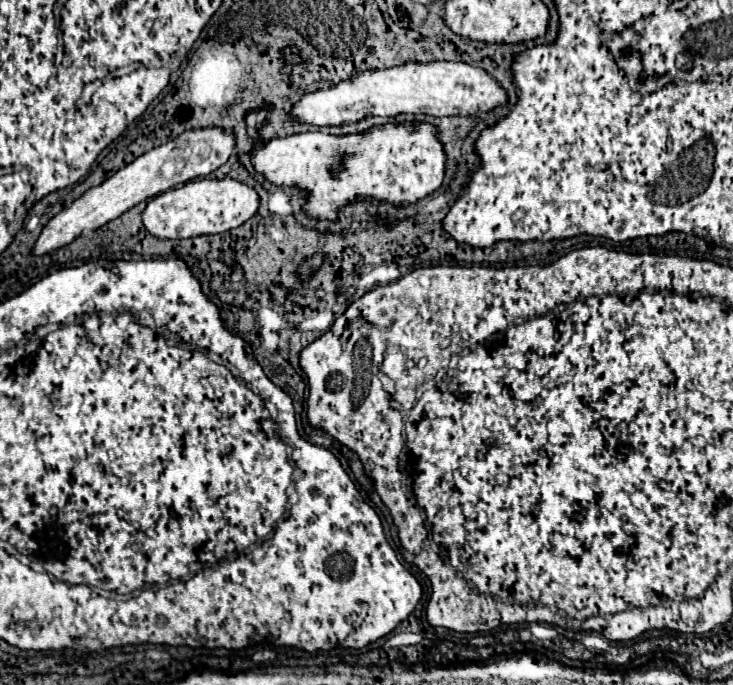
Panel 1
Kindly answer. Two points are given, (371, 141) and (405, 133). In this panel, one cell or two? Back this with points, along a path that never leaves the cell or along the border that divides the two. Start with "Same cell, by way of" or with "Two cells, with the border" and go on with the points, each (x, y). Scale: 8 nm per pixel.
Same cell, by way of (388, 138)

